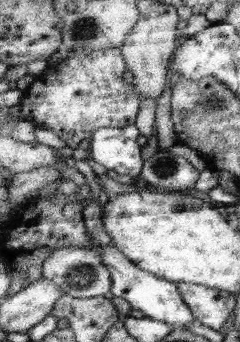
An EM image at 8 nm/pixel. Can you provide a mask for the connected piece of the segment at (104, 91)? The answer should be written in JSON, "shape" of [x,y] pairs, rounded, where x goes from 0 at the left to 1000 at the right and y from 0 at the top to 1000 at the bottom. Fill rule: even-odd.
{"shape":[[[496,137],[371,152],[371,158],[304,152],[279,173],[267,173],[263,187],[200,193],[179,213],[146,219],[146,237],[121,260],[92,266],[96,284],[83,310],[96,330],[88,348],[142,360],[146,377],[213,377],[304,439],[346,406],[375,404],[413,374],[517,374],[554,365],[583,316],[588,281],[558,263],[554,246],[513,234],[521,208],[533,202]]]}

